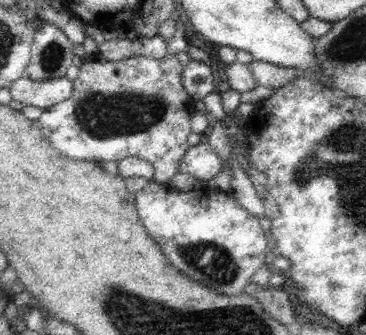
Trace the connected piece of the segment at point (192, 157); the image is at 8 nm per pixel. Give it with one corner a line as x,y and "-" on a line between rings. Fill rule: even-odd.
200,141
197,145
187,148
178,172
193,175
198,180
210,180
217,173
221,173
221,159
209,145
203,145

